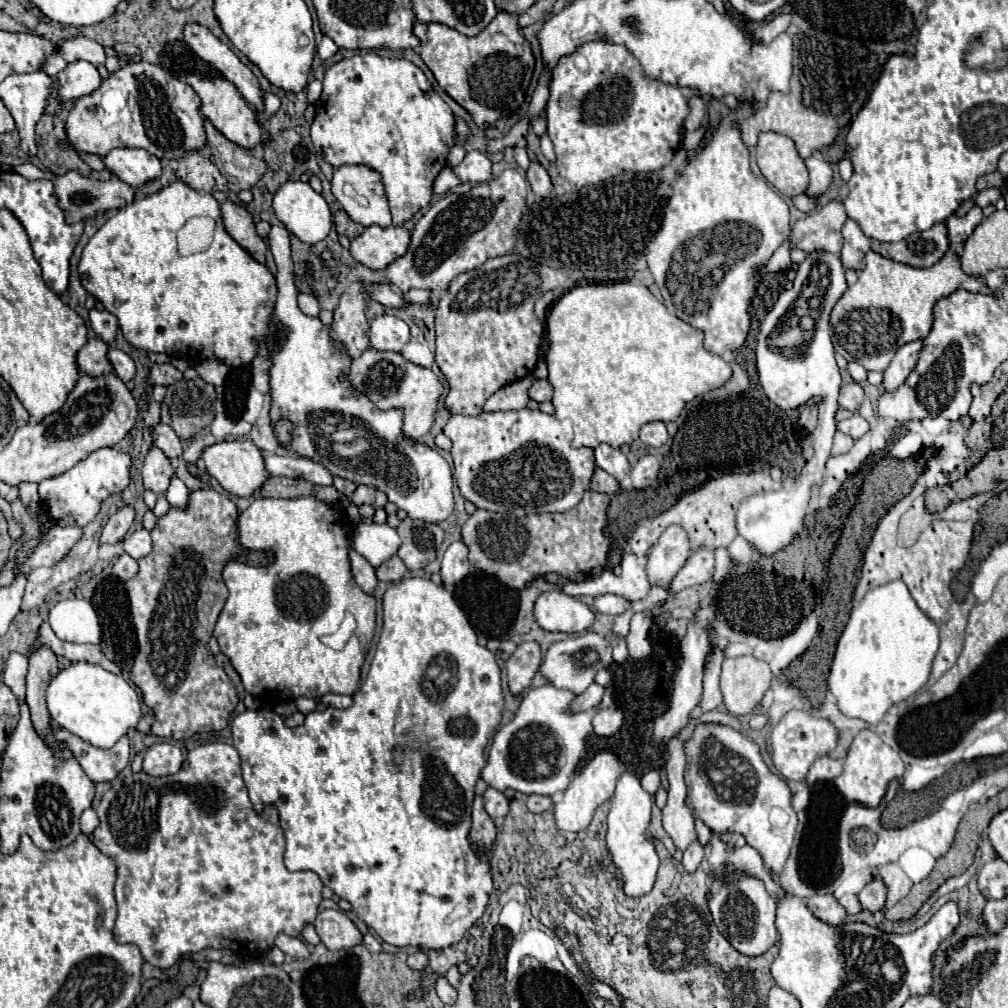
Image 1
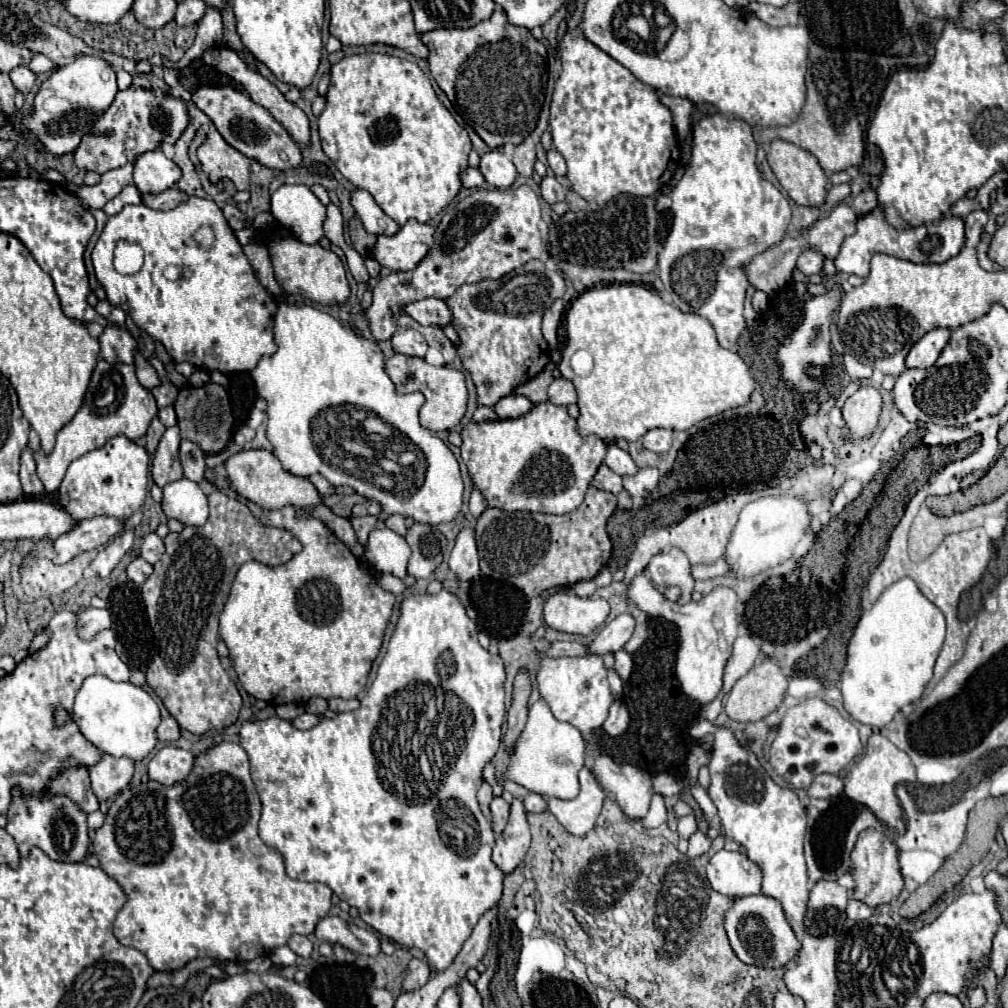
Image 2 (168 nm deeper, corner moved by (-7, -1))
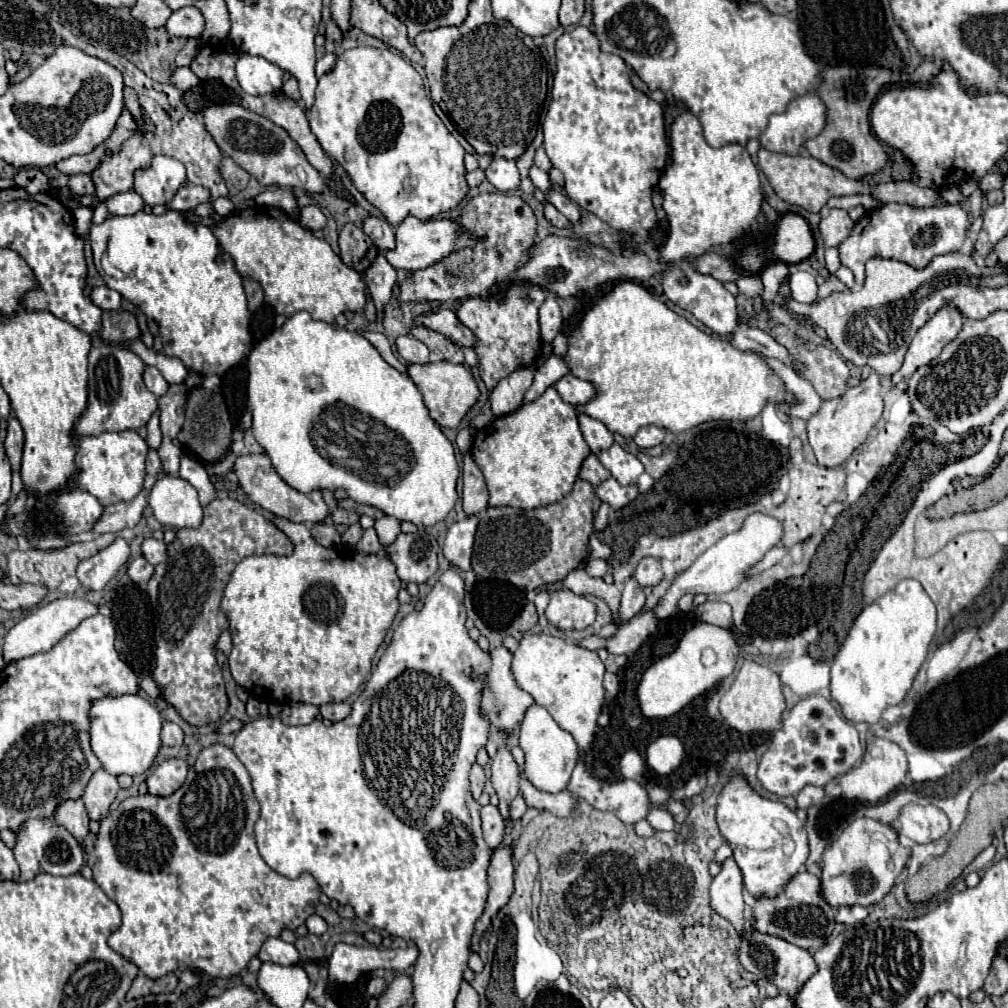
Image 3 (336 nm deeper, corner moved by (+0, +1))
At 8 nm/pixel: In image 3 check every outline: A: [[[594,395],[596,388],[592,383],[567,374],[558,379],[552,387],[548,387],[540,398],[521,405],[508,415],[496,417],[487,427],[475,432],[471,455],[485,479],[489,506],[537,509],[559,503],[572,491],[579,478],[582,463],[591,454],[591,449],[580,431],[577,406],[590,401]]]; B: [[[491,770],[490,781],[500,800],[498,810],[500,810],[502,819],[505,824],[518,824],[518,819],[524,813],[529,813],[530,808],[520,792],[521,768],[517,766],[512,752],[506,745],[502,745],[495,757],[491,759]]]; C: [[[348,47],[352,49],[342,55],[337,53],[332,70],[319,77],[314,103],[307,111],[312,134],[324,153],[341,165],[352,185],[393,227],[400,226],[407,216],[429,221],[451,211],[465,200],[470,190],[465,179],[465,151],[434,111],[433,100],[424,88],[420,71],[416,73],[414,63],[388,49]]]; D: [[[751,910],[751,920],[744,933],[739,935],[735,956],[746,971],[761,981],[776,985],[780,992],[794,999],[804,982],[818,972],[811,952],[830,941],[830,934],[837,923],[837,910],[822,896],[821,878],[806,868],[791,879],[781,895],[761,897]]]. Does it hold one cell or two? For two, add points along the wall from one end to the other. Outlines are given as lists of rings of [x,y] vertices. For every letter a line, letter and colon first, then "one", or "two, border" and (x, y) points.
A: two, border (553, 386), (564, 400), (576, 406)
B: two, border (520, 794), (508, 807), (508, 817), (512, 822)
C: one
D: two, border (748, 924), (761, 932), (785, 938), (797, 946), (811, 951)

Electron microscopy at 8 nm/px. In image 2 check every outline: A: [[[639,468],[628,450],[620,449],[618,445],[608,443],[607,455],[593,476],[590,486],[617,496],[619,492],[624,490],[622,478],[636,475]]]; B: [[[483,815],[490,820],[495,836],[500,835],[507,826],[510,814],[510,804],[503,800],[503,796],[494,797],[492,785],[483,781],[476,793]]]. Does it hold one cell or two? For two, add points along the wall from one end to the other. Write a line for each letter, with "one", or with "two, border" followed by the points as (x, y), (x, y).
A: two, border (604, 461), (612, 470), (621, 478)
B: two, border (493, 796), (489, 803), (491, 819)

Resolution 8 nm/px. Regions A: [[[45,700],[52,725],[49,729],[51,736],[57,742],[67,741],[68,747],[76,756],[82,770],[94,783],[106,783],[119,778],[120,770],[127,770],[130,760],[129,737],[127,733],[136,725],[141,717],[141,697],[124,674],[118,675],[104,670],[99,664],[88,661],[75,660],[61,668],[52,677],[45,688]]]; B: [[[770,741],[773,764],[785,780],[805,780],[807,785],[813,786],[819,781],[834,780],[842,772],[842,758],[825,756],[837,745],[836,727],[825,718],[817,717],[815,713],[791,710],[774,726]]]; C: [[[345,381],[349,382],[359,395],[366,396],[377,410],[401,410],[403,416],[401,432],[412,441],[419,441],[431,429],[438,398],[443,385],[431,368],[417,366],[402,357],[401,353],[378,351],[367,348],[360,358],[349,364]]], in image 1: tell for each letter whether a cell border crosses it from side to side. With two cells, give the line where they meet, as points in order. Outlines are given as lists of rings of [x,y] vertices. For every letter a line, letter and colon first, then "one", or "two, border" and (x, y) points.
A: two, border (52, 724), (61, 726), (94, 746), (102, 748), (110, 747), (122, 736), (126, 735)
B: two, border (824, 756), (820, 755), (811, 764), (805, 779)
C: one

